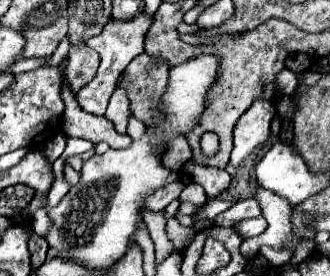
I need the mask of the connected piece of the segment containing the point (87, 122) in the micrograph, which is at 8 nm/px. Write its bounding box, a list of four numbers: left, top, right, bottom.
[59,57,131,149]

